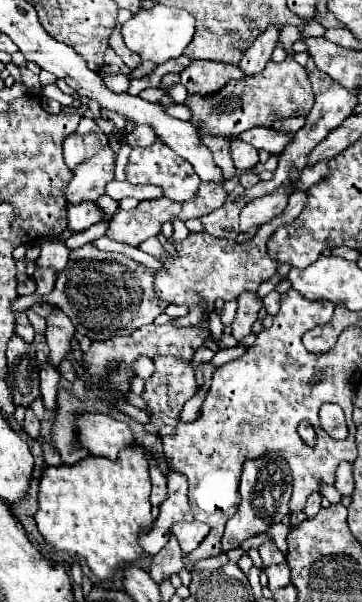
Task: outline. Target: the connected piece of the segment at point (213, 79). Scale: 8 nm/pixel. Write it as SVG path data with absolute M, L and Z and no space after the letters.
M193 60L181 72L181 84L187 88L189 94L211 96L219 92L229 80L241 80L243 72L239 66L209 62L209 60Z

